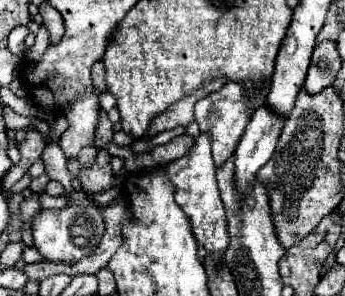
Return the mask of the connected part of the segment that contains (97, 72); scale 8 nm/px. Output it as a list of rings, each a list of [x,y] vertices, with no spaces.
[[[97,61],[93,67],[91,67],[91,79],[93,79],[93,85],[99,87],[103,93],[107,91],[107,83],[105,83],[105,67],[103,67],[103,61]]]

